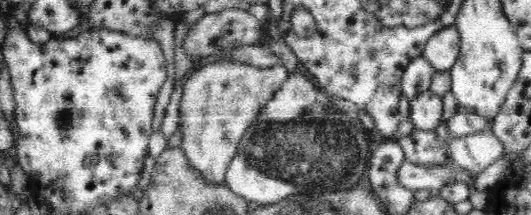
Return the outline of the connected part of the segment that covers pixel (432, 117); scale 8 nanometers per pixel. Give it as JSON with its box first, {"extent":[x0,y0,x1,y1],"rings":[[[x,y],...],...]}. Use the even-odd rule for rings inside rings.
{"extent":[410,91,442,131],"rings":[[[431,91],[422,92],[410,100],[410,119],[415,129],[435,131],[442,121],[442,97]]]}

